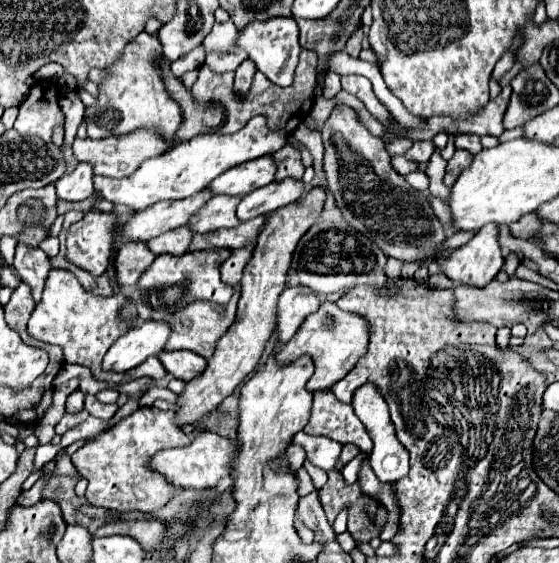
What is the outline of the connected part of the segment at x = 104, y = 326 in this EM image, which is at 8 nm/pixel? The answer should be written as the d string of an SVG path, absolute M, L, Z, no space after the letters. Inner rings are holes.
M52 270L50 278L46 278L46 286L42 292L40 302L36 304L36 310L32 312L30 320L28 320L28 334L40 342L46 344L56 344L64 350L64 358L70 364L80 364L90 368L92 376L100 382L108 382L108 384L122 384L122 382L130 382L142 376L148 376L152 380L162 380L166 376L166 370L162 366L162 362L154 356L148 358L146 362L142 362L142 366L122 372L122 374L114 374L114 372L102 372L102 358L106 354L106 350L124 334L130 330L128 322L120 320L120 308L126 306L126 296L124 294L114 294L110 298L98 298L92 296L90 292L86 292L78 280L66 272L66 270Z

